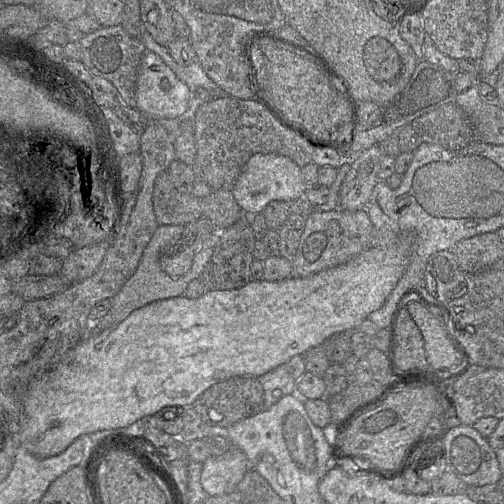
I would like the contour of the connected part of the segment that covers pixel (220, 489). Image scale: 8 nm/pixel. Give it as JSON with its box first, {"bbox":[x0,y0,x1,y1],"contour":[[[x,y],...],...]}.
{"bbox":[200,445,251,496],"contour":[[[234,445],[220,456],[210,456],[202,465],[200,483],[209,496],[232,493],[251,469],[246,454]]]}

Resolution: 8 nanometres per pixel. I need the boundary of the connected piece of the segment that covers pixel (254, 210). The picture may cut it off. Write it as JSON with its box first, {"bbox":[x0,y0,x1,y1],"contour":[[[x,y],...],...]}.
{"bbox":[230,153,307,215],"contour":[[[256,153],[245,163],[230,191],[244,215],[256,215],[271,201],[289,201],[304,195],[307,187],[302,181],[300,170],[301,167],[286,156]]]}

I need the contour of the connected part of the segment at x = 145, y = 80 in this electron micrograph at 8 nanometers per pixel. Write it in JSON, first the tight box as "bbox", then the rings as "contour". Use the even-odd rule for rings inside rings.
{"bbox":[135,50,190,119],"contour":[[[146,50],[138,68],[135,97],[136,109],[147,119],[182,118],[188,107],[190,90],[157,54]]]}

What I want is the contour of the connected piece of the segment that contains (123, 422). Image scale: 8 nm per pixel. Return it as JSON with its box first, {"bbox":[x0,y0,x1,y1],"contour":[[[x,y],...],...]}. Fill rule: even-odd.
{"bbox":[14,201,411,458],"contour":[[[370,201],[366,206],[366,210],[373,225],[372,246],[345,264],[303,278],[288,277],[280,281],[253,280],[237,289],[210,290],[196,299],[189,299],[181,295],[157,300],[134,310],[114,328],[101,333],[89,333],[86,338],[71,348],[53,368],[32,381],[23,394],[23,420],[14,420],[15,426],[19,428],[19,445],[39,458],[55,456],[63,452],[81,435],[101,430],[127,428],[142,417],[153,415],[167,406],[192,406],[200,394],[220,381],[232,376],[259,377],[275,367],[285,364],[293,356],[302,355],[309,349],[321,345],[335,333],[356,330],[357,326],[367,319],[370,313],[378,310],[384,304],[397,285],[408,264],[409,248],[411,246],[411,237],[402,235],[398,231],[396,225],[384,214],[376,201]]]}

